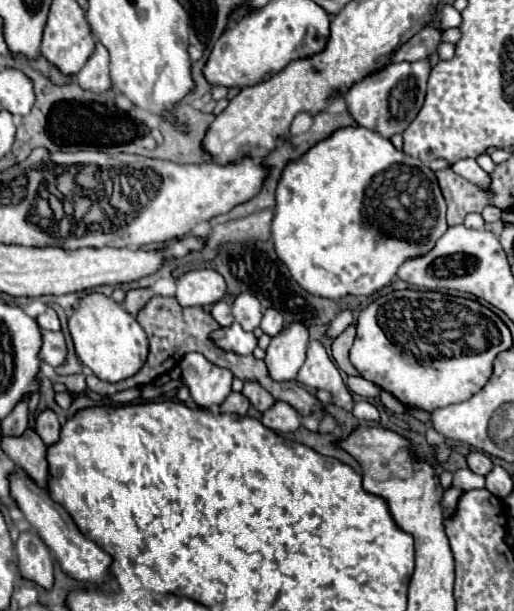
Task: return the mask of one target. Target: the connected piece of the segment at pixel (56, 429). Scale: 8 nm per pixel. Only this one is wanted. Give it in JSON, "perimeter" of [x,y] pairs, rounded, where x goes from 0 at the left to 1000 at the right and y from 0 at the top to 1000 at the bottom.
{"perimeter":[[[84,673],[76,682],[72,682],[72,712],[84,718],[84,725],[91,732],[107,728],[115,722],[115,709],[119,709],[119,696],[115,696],[115,686],[103,673]]]}

